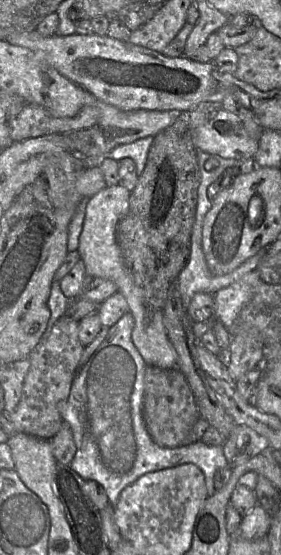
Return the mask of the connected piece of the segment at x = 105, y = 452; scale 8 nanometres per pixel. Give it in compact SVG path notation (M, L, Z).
M127 311L117 323L109 328L104 340L99 344L87 363L77 368L68 398L59 404L63 420L72 430L76 444L76 454L70 466L84 479L95 480L100 483L109 498L112 506L116 505L124 488L135 482L142 475L191 463L198 466L205 477L208 496L216 493L214 485L215 473L229 463L224 455L223 445L209 446L203 441L176 448L167 448L157 445L150 437L142 416L142 395L147 363L138 351L132 340L132 331L135 326L133 315Z

